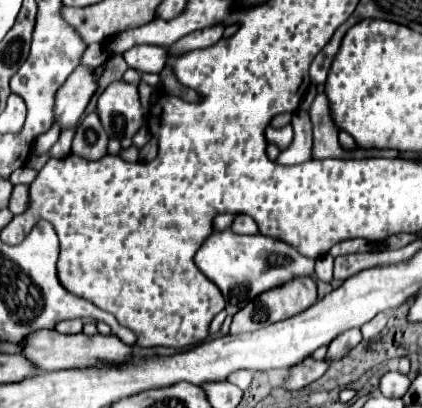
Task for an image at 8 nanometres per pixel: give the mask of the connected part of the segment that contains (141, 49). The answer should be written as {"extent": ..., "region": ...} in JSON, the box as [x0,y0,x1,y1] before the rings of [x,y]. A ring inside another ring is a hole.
{"extent":[123,44,175,80],"region":[[[141,44],[141,46],[133,46],[131,50],[127,50],[125,54],[123,54],[123,58],[125,58],[125,62],[129,64],[129,68],[135,68],[135,70],[139,70],[139,72],[163,72],[163,70],[169,70],[169,76],[173,76],[173,80],[175,77],[173,75],[173,71],[170,67],[165,66],[165,48],[161,48],[161,46],[153,46],[153,44]]]}

